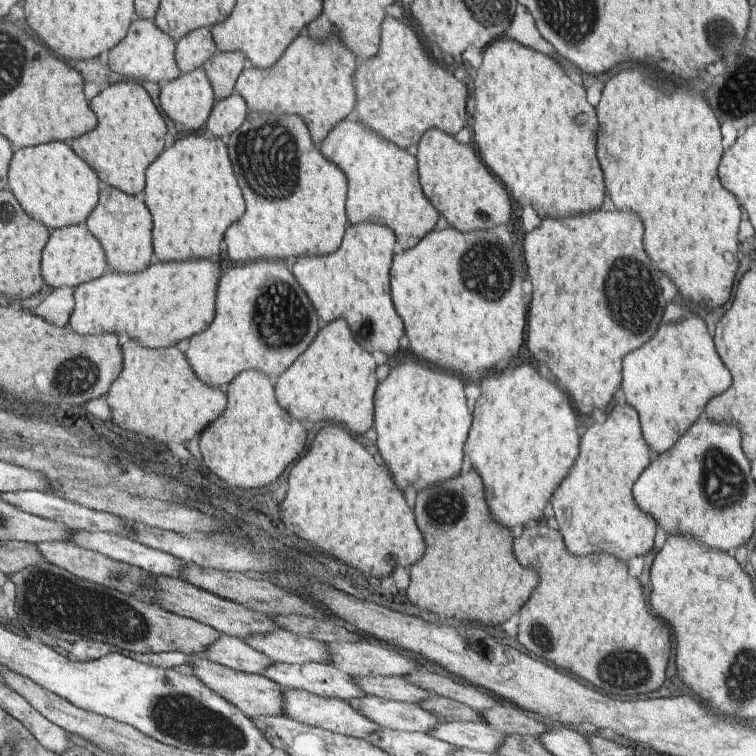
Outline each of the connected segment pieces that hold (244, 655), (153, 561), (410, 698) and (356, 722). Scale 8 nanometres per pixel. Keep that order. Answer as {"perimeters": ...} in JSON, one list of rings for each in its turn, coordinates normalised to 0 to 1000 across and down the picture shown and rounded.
{"perimeters":[[[[292,839],[267,862],[267,868],[310,886],[340,893],[347,893],[362,877],[354,866],[341,862],[320,845],[300,839]]],[[[98,702],[94,714],[143,738],[187,751],[200,761],[237,765],[243,743],[230,734],[198,725],[177,713],[144,704]]],[[[475,894],[467,899],[484,919],[497,919],[507,925],[537,927],[554,931],[569,917],[560,910],[537,902],[537,898],[521,894]]],[[[399,911],[376,913],[376,938],[373,938],[373,943],[381,950],[403,959],[423,962],[440,970],[450,970],[451,972],[471,975],[472,978],[481,978],[484,972],[505,963],[488,950],[484,950],[483,946],[468,939],[468,935],[464,935],[456,926],[444,922],[425,922]]]]}

